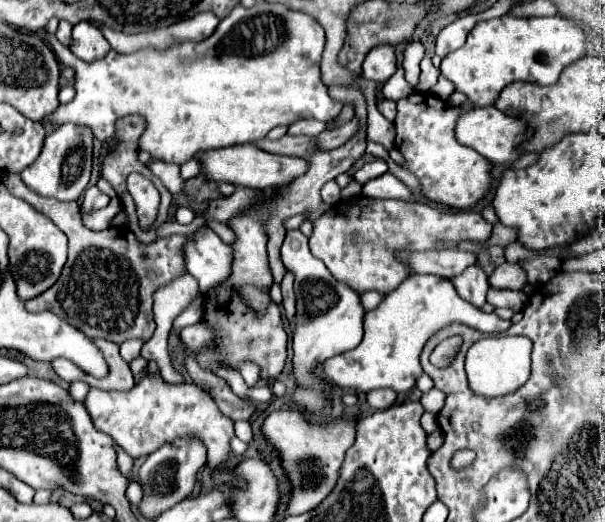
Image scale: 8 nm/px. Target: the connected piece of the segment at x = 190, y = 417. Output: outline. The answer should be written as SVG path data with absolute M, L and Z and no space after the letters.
M146 373L130 391L102 391L90 389L84 405L94 421L94 427L110 435L130 457L146 457L166 443L176 439L196 437L208 449L208 465L218 469L226 463L230 439L234 437L234 423L224 417L214 401L204 395L194 383L166 383L160 373Z

